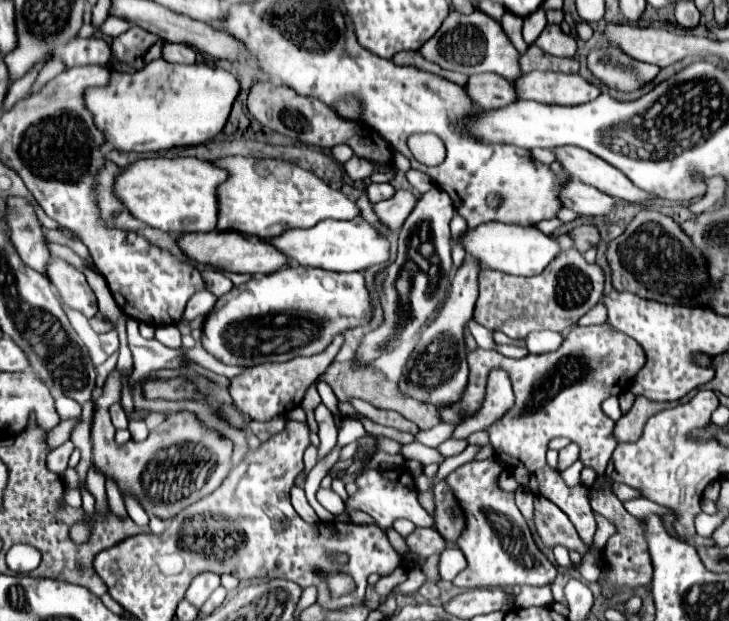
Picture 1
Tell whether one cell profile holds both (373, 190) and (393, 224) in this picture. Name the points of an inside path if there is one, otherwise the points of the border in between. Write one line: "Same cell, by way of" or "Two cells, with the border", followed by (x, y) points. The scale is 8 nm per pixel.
Two cells, with the border (374, 204), (377, 204), (378, 202), (383, 202), (384, 200), (389, 200), (390, 198), (392, 198), (392, 196), (394, 196), (394, 194), (397, 191)

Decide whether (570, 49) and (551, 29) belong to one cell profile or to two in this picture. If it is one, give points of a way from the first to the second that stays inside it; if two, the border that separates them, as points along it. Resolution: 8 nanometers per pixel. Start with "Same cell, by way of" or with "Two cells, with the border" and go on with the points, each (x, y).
Same cell, by way of (559, 40)

